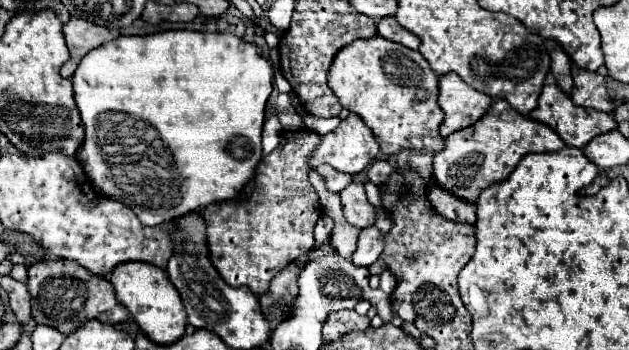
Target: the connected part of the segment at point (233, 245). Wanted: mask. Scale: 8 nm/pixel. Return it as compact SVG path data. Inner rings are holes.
M302 129L302 131L284 131L280 135L280 145L266 155L254 177L254 187L250 191L250 197L246 203L212 203L202 207L198 213L206 221L206 243L210 249L210 259L214 261L214 267L218 269L220 277L232 285L232 287L248 287L254 295L266 293L270 287L272 277L282 271L288 263L292 263L298 255L310 251L314 247L314 225L322 215L318 195L314 187L308 181L308 157L314 151L314 145L318 145L320 135Z

